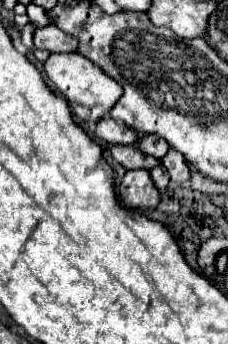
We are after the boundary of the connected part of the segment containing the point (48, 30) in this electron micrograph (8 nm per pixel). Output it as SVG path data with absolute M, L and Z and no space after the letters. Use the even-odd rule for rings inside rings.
M46 25L34 31L34 47L46 49L50 53L68 53L76 51L76 39L70 35L64 35L56 25Z

